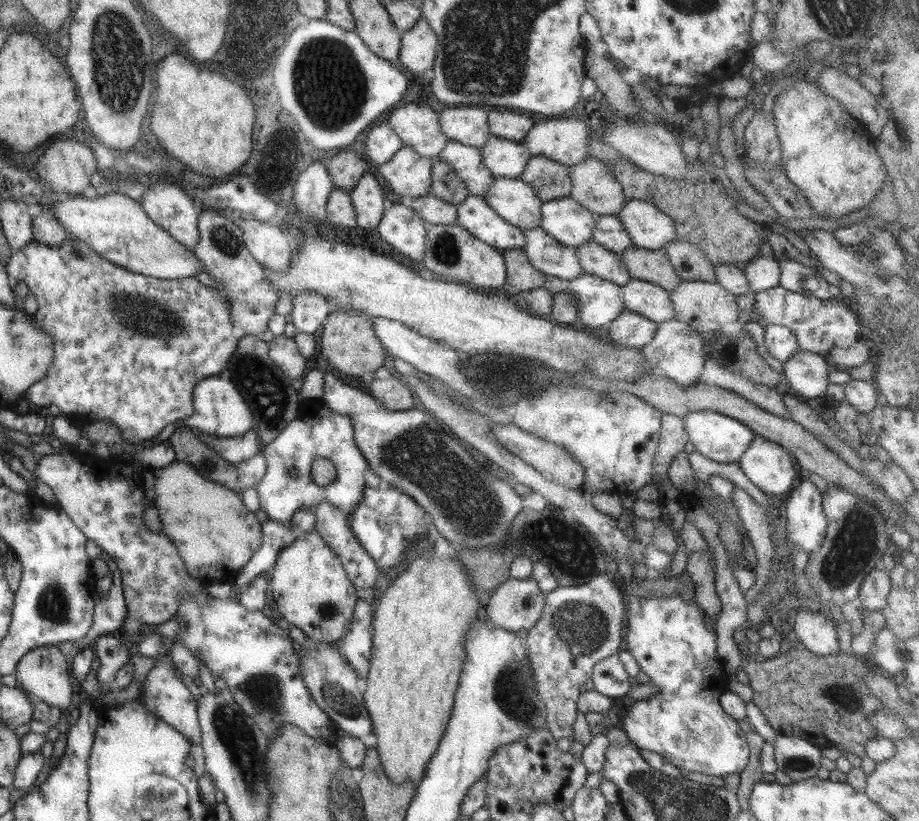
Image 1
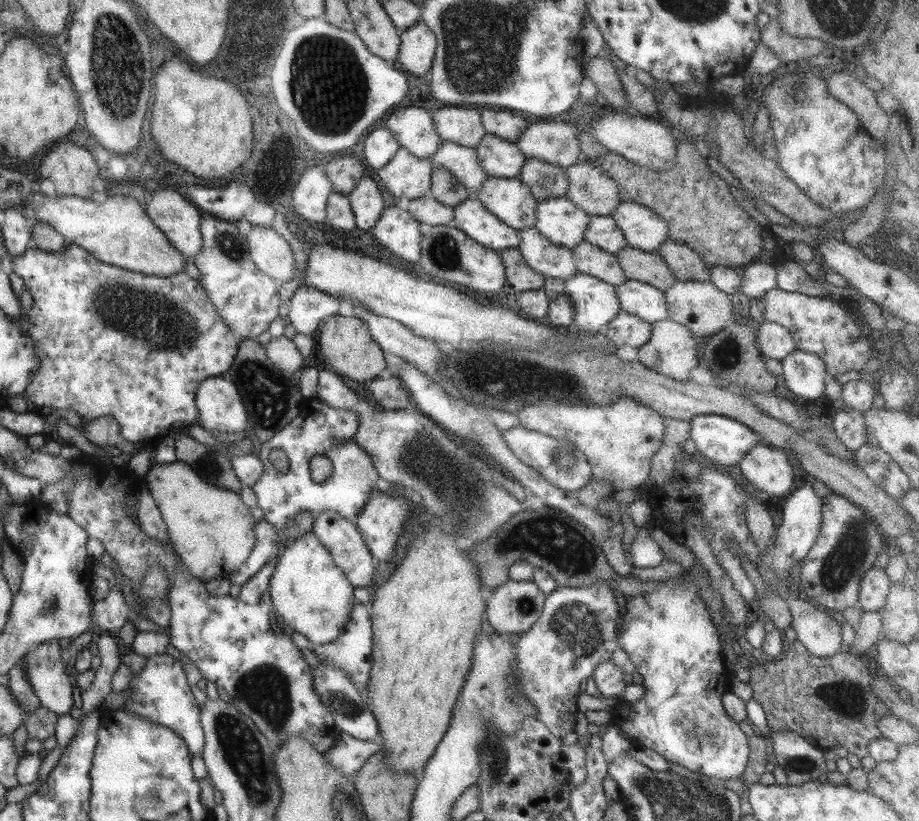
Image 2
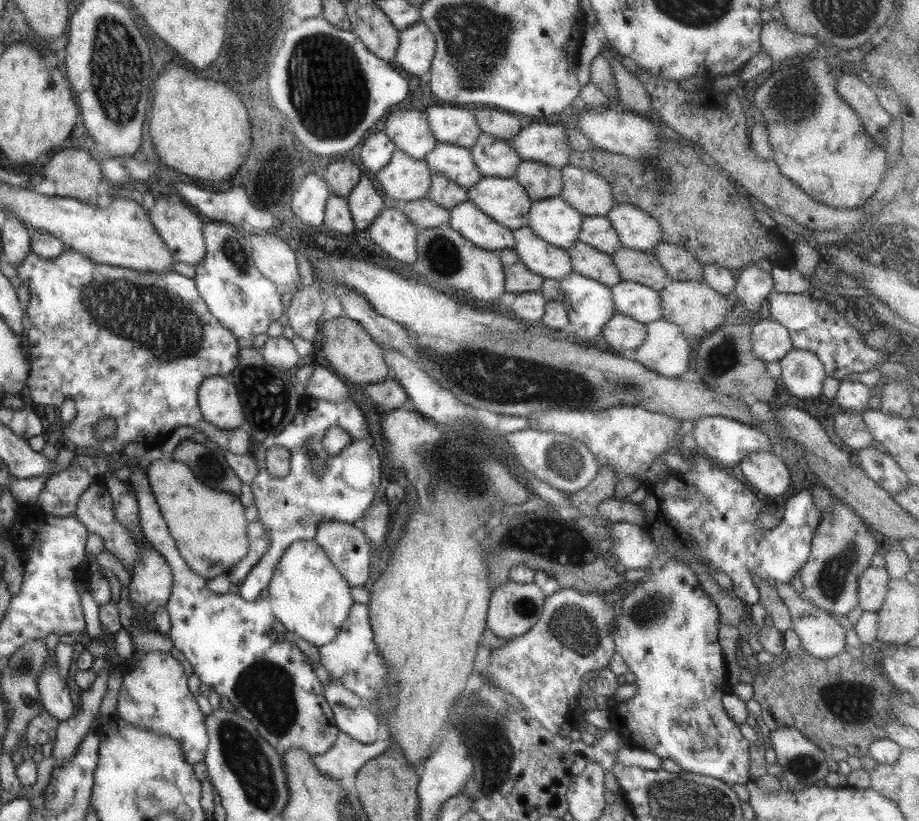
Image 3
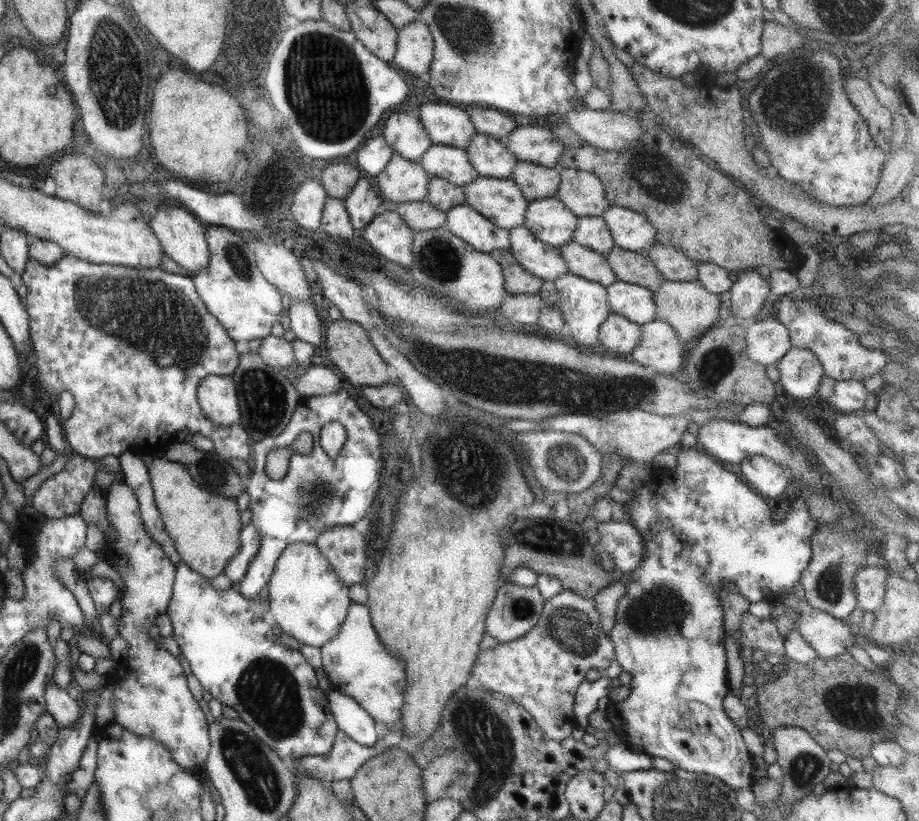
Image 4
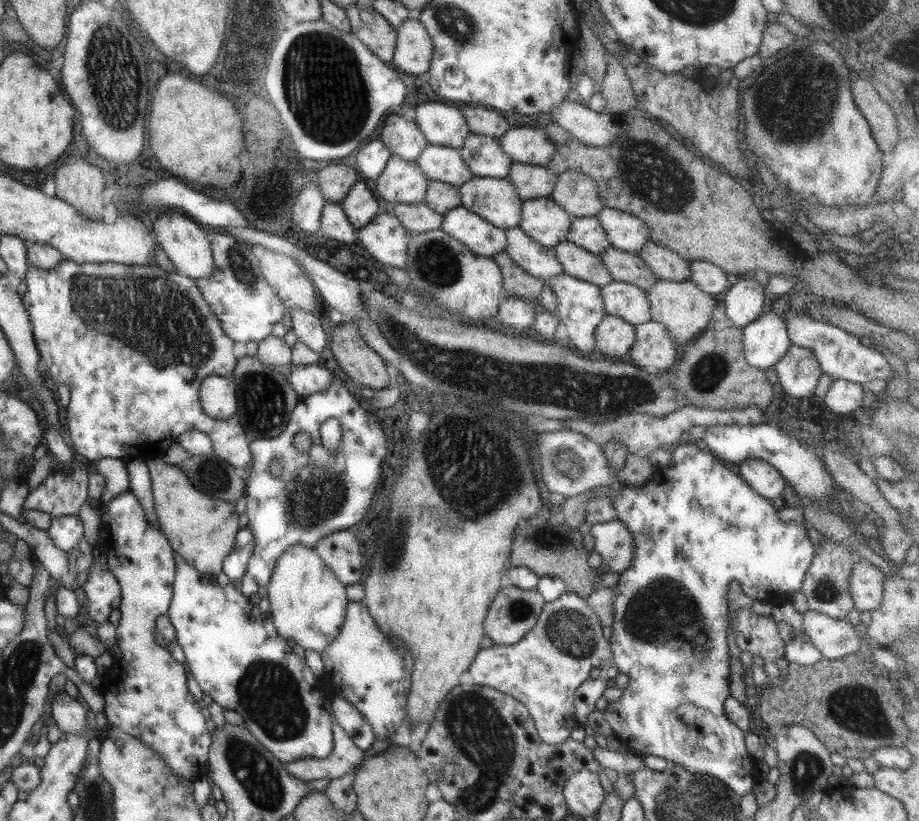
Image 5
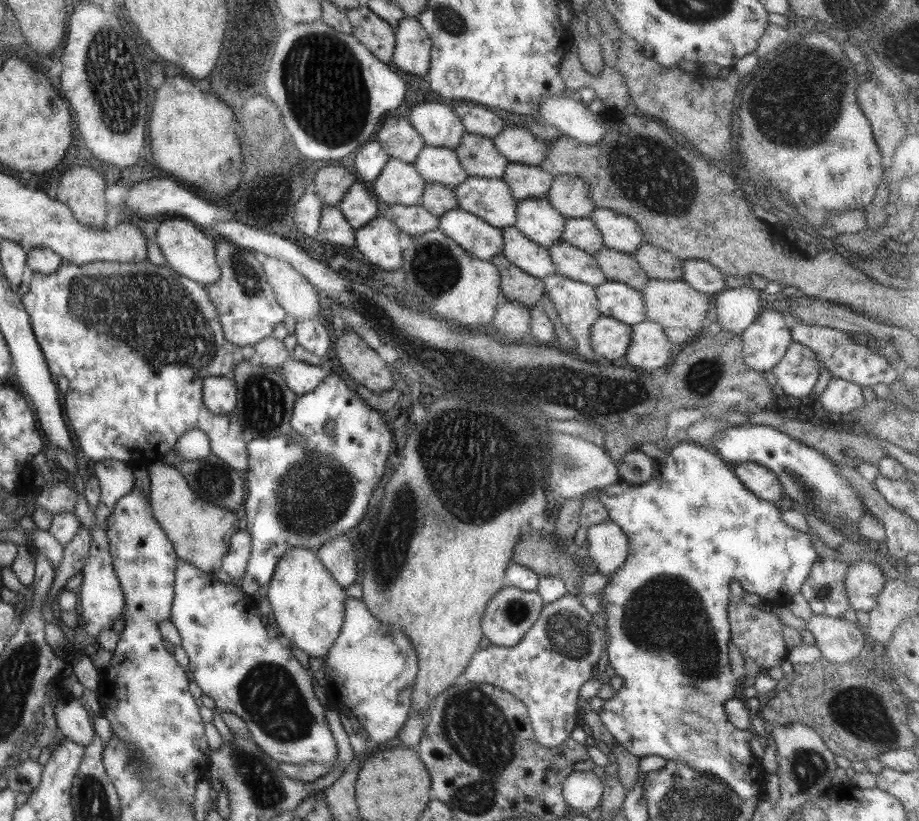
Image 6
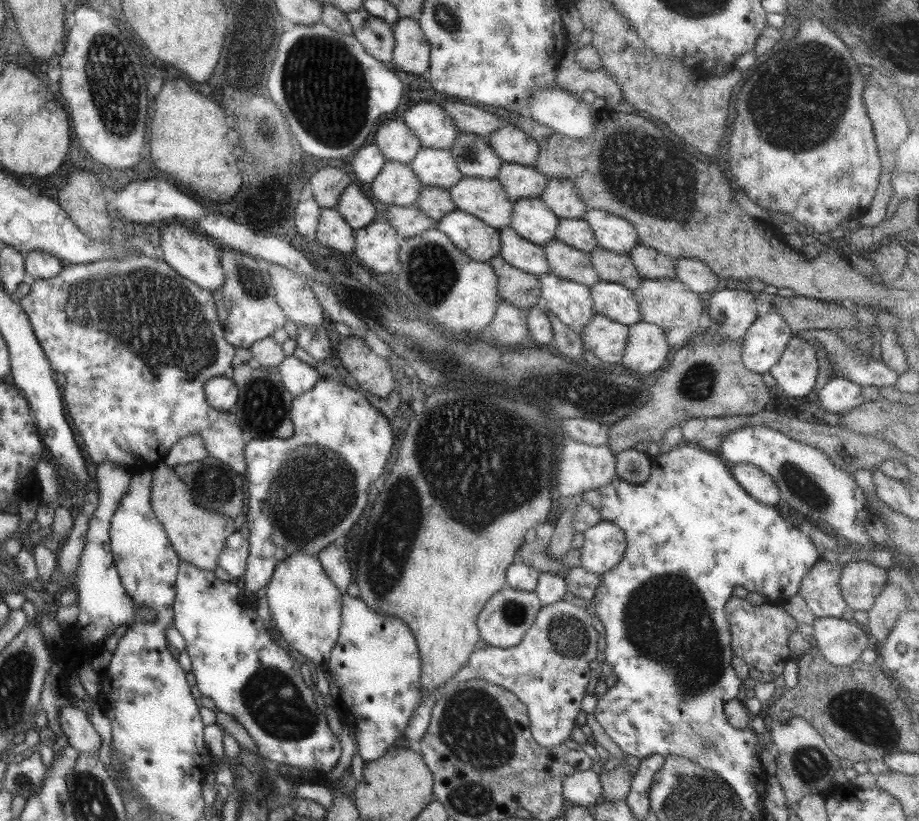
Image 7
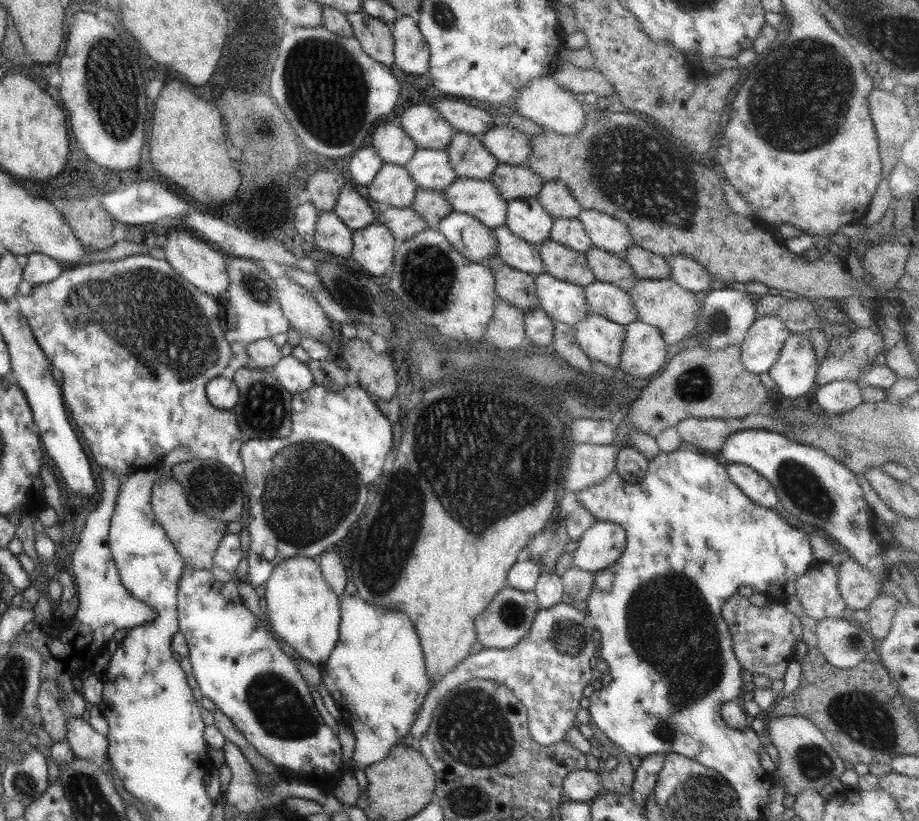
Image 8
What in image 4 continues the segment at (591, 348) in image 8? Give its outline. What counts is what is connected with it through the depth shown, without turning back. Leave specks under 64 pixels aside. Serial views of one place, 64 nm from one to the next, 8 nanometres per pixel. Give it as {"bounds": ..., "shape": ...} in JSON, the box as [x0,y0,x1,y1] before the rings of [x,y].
{"bounds":[597,313,640,357],"shape":[[[609,313],[599,328],[597,340],[610,355],[626,357],[639,344],[640,337],[639,325],[628,322],[623,316]]]}

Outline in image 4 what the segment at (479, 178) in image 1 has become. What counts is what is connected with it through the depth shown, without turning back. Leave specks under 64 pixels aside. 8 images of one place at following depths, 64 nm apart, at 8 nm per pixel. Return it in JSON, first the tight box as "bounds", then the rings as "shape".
{"bounds":[418,145,478,188],"shape":[[[429,145],[418,163],[430,178],[439,178],[461,188],[478,178],[464,150],[451,146]]]}

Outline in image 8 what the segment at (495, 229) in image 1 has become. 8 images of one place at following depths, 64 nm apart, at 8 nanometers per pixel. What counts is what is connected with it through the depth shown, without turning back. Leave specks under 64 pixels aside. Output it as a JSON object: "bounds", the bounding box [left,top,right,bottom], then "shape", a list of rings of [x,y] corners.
{"bounds":[435,211,498,264],"shape":[[[452,211],[438,223],[435,230],[439,231],[444,238],[447,239],[447,243],[449,243],[458,254],[461,254],[467,262],[485,264],[487,260],[496,257],[498,253],[497,240],[495,240],[493,230],[482,226],[471,216]]]}

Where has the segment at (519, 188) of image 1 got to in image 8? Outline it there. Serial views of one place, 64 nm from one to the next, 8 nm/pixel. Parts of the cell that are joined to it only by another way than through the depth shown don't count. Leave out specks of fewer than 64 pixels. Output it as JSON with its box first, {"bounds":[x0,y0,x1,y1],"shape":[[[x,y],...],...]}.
{"bounds":[441,177,506,230],"shape":[[[457,177],[441,192],[452,211],[471,216],[482,226],[491,230],[505,225],[506,202],[488,180]]]}

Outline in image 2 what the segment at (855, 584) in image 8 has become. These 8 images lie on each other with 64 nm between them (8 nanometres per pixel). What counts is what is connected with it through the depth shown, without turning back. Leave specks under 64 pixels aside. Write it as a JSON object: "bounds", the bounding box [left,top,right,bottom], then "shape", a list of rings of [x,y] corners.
{"bounds":[857,569,890,612],"shape":[[[869,569],[862,576],[857,605],[863,611],[877,612],[885,605],[890,585],[889,577],[884,569]]]}

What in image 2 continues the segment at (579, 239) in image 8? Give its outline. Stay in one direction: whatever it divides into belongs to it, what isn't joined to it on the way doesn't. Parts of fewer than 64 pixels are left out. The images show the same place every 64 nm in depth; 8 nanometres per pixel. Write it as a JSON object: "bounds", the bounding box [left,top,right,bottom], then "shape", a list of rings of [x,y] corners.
{"bounds":[583,216,627,255],"shape":[[[589,216],[583,242],[611,255],[616,255],[627,246],[623,232],[615,227],[610,216]]]}

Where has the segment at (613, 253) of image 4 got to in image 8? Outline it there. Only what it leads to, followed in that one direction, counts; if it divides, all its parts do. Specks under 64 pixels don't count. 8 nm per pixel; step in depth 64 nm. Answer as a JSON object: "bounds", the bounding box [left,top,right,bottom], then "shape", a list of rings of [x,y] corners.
{"bounds":[583,247,637,292],"shape":[[[592,247],[583,256],[595,281],[613,284],[623,289],[623,292],[628,292],[637,282],[637,276],[633,274],[633,270],[624,262],[621,255],[611,255]]]}

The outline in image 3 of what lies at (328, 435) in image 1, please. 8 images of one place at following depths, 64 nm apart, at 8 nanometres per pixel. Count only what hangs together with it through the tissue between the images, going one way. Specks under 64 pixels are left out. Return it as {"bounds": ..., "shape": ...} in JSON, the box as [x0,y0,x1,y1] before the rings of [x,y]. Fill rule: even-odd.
{"bounds":[234,395,383,601],"shape":[[[302,395],[301,402],[298,406],[299,410],[295,413],[295,417],[287,424],[283,430],[277,435],[269,435],[263,441],[253,443],[251,446],[251,455],[257,465],[257,474],[250,483],[250,490],[253,495],[253,506],[257,510],[257,521],[269,532],[269,545],[265,555],[259,557],[259,561],[255,563],[255,567],[247,573],[245,579],[241,581],[234,591],[236,591],[241,599],[246,601],[254,601],[257,598],[265,596],[265,590],[274,573],[275,565],[279,562],[280,556],[285,552],[285,549],[297,539],[312,540],[315,536],[315,528],[319,524],[319,520],[339,520],[347,524],[353,524],[355,520],[359,520],[361,516],[369,509],[371,502],[375,499],[375,490],[379,486],[379,482],[383,482],[381,478],[381,460],[379,454],[372,443],[372,438],[367,431],[367,423],[363,413],[359,411],[355,403],[351,399],[345,397],[341,401],[327,401],[323,399],[315,399]],[[331,426],[339,426],[347,433],[351,442],[341,449],[338,456],[329,456],[323,446],[321,439],[327,428]],[[269,446],[280,446],[284,451],[289,453],[290,468],[289,474],[285,478],[271,478],[265,472],[265,452]],[[306,448],[310,448],[315,458],[319,458],[323,462],[323,476],[317,479],[313,476],[311,457],[306,452]]]}

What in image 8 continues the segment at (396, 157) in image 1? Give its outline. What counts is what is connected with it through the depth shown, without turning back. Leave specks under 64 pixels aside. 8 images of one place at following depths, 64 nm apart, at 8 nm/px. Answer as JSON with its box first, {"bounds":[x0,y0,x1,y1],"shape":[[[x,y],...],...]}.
{"bounds":[367,163,417,208],"shape":[[[383,163],[367,186],[369,199],[381,207],[408,208],[417,188],[406,174],[405,168],[391,163]]]}

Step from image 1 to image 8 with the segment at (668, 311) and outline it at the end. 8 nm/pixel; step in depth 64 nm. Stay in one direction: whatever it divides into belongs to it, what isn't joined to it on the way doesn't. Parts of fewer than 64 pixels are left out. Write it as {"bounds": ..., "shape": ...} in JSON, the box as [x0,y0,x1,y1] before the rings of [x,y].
{"bounds":[583,281,638,326],"shape":[[[603,281],[583,287],[585,300],[591,313],[603,316],[606,320],[625,326],[632,321],[638,321],[635,304],[628,292]]]}

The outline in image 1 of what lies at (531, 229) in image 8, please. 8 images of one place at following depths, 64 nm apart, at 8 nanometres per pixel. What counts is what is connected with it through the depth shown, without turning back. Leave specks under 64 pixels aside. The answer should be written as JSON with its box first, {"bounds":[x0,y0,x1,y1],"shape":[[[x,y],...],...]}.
{"bounds":[538,197,597,249],"shape":[[[570,197],[542,202],[538,227],[558,244],[576,249],[591,240],[597,216]]]}

